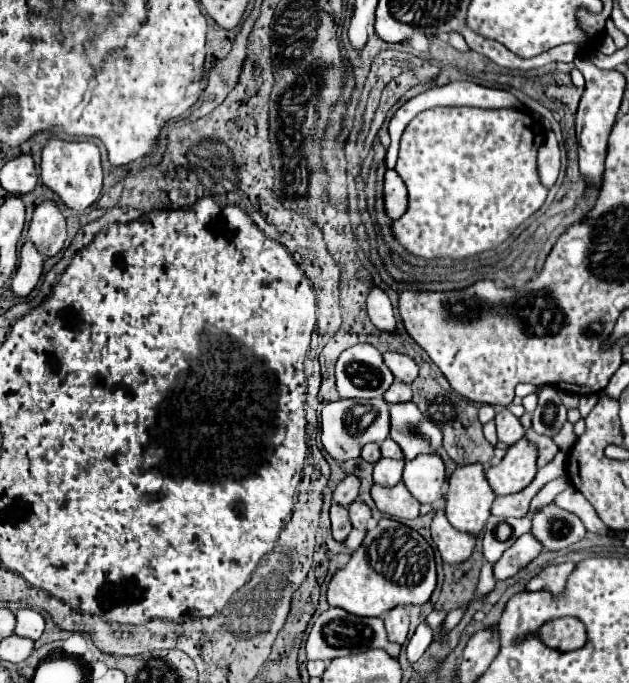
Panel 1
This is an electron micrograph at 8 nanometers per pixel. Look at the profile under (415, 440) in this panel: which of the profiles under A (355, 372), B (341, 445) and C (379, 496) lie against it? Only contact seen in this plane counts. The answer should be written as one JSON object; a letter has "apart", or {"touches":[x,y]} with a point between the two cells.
{"A":{"touches":[399,402]},"B":{"touches":[389,419]},"C":"apart"}

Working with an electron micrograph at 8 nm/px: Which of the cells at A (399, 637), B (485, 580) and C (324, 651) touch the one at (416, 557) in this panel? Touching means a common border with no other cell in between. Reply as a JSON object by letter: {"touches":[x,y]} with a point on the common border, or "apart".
{"A":{"touches":[395,607]},"B":"apart","C":{"touches":[356,615]}}

